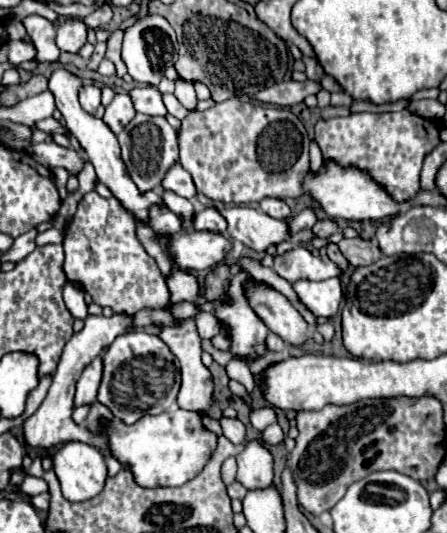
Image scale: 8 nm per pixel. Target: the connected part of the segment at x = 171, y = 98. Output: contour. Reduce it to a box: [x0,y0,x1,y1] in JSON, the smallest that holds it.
[162,94,188,120]

